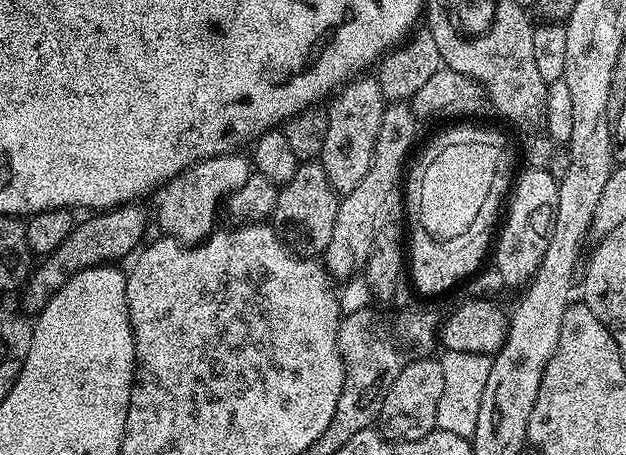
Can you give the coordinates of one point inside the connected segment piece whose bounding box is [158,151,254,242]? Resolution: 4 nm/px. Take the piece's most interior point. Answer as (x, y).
(188, 204)

